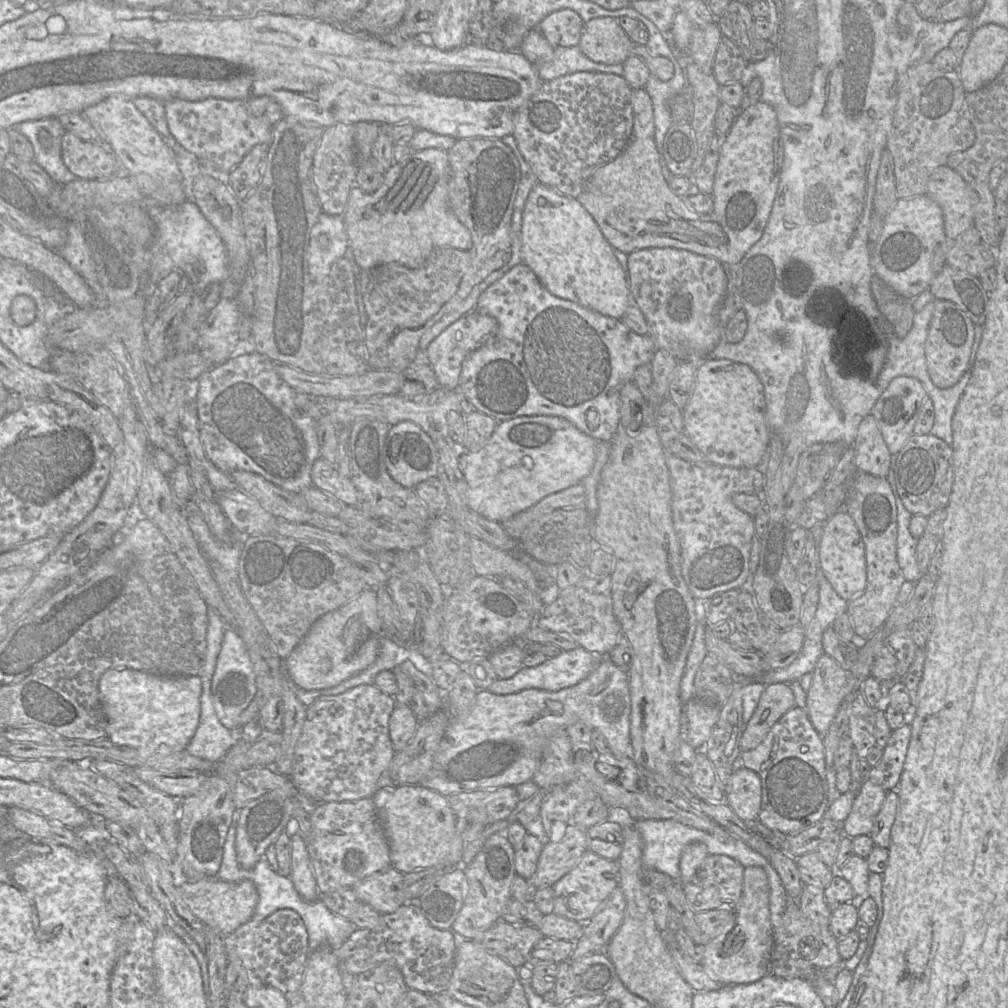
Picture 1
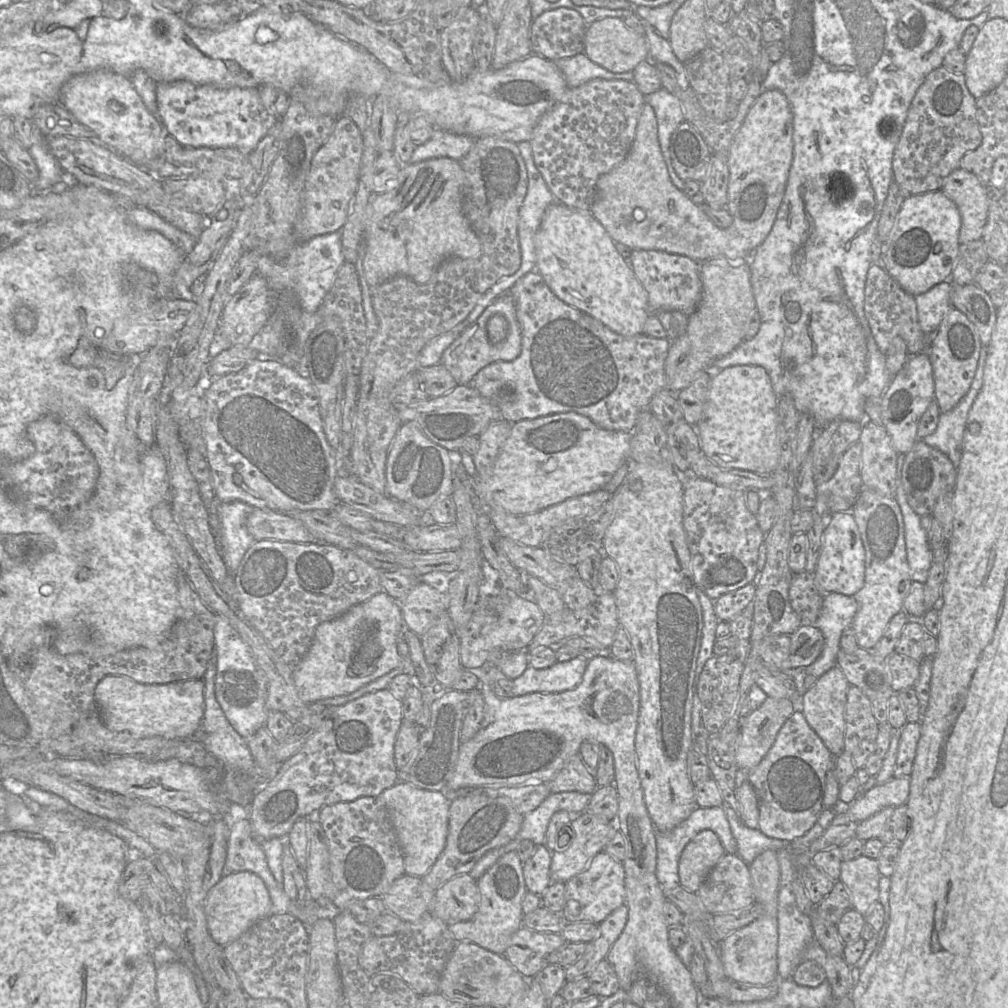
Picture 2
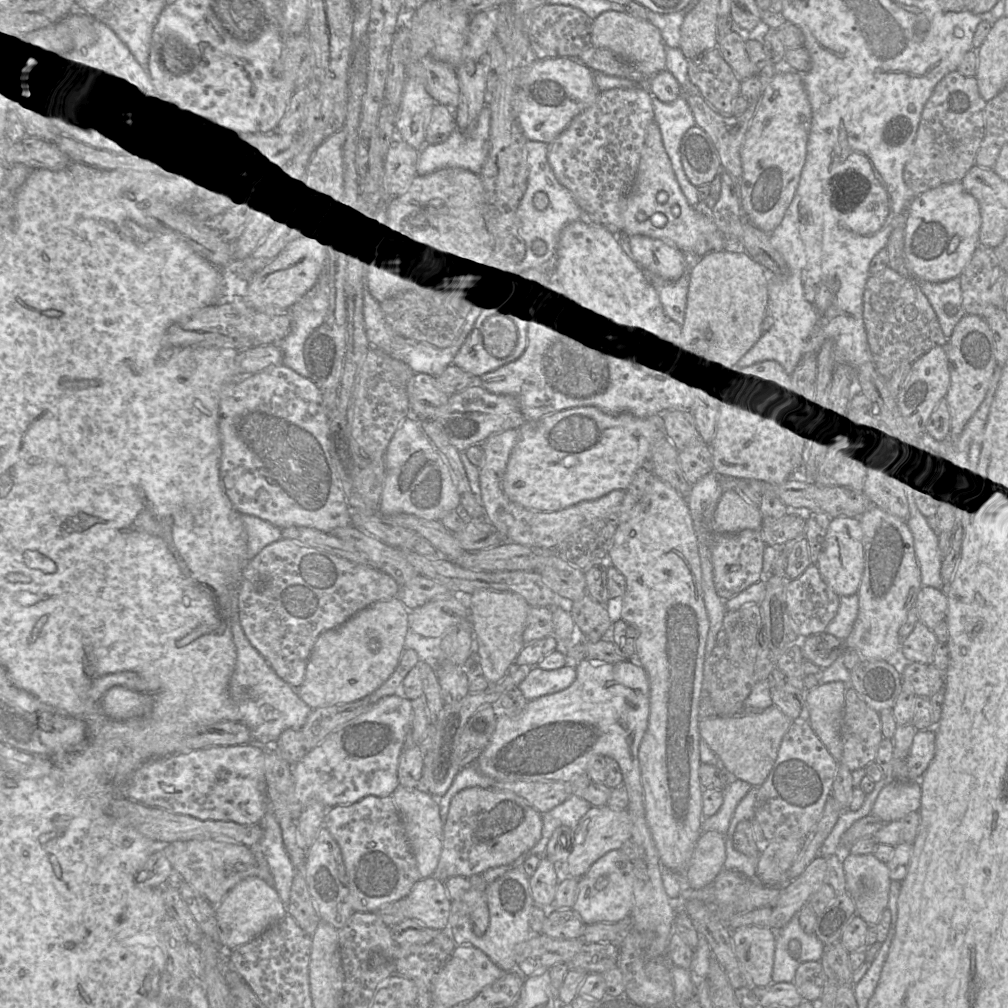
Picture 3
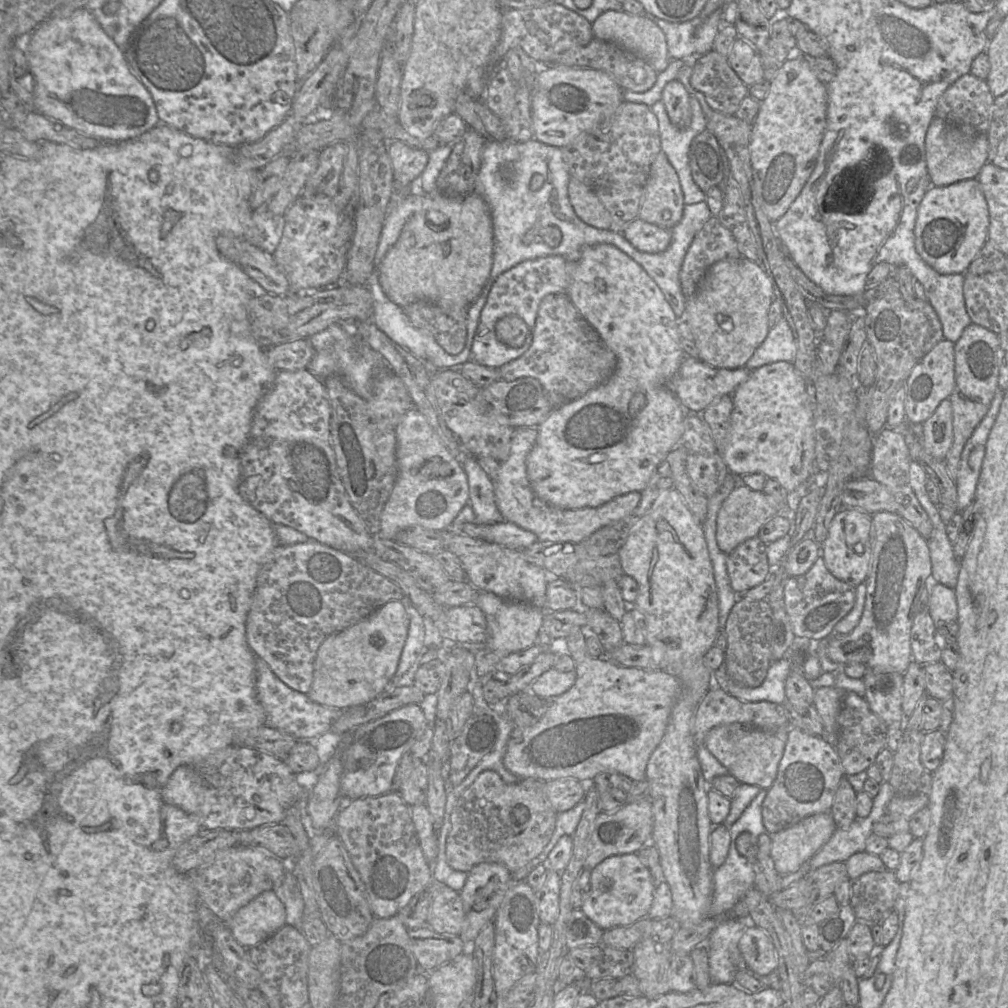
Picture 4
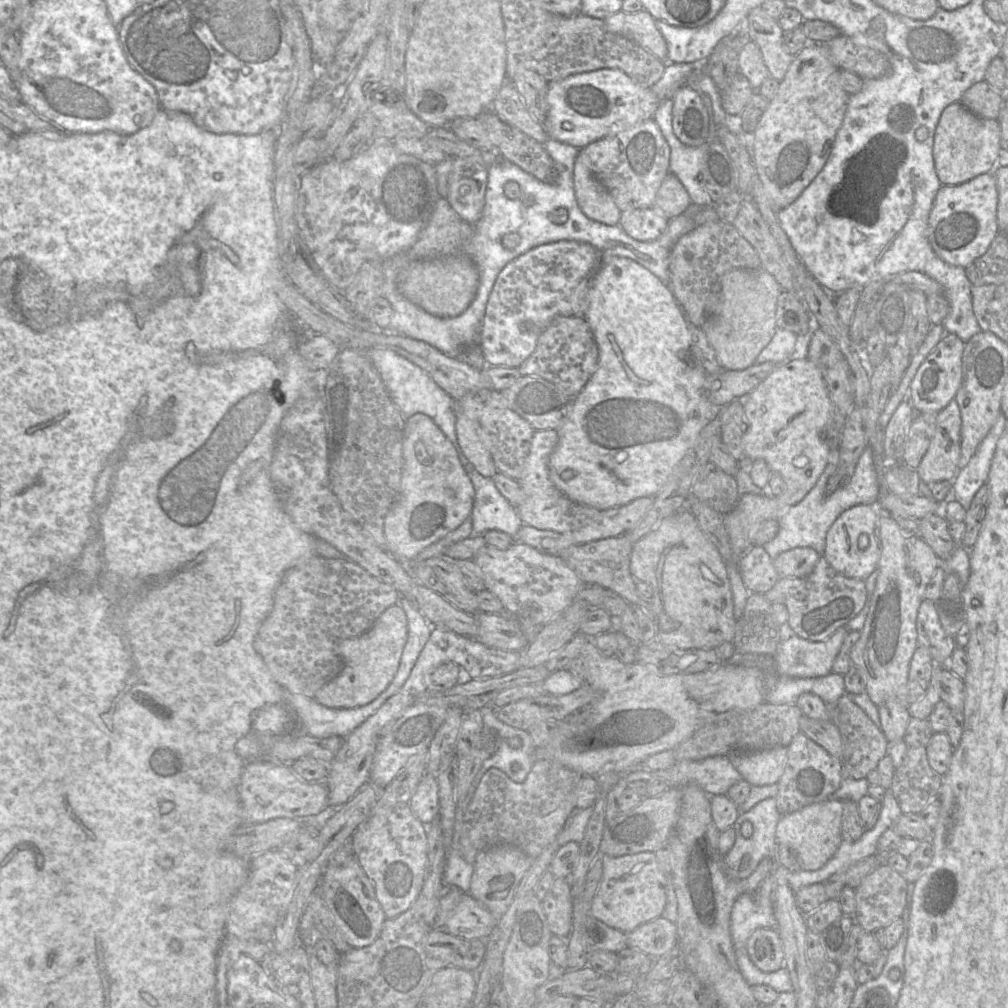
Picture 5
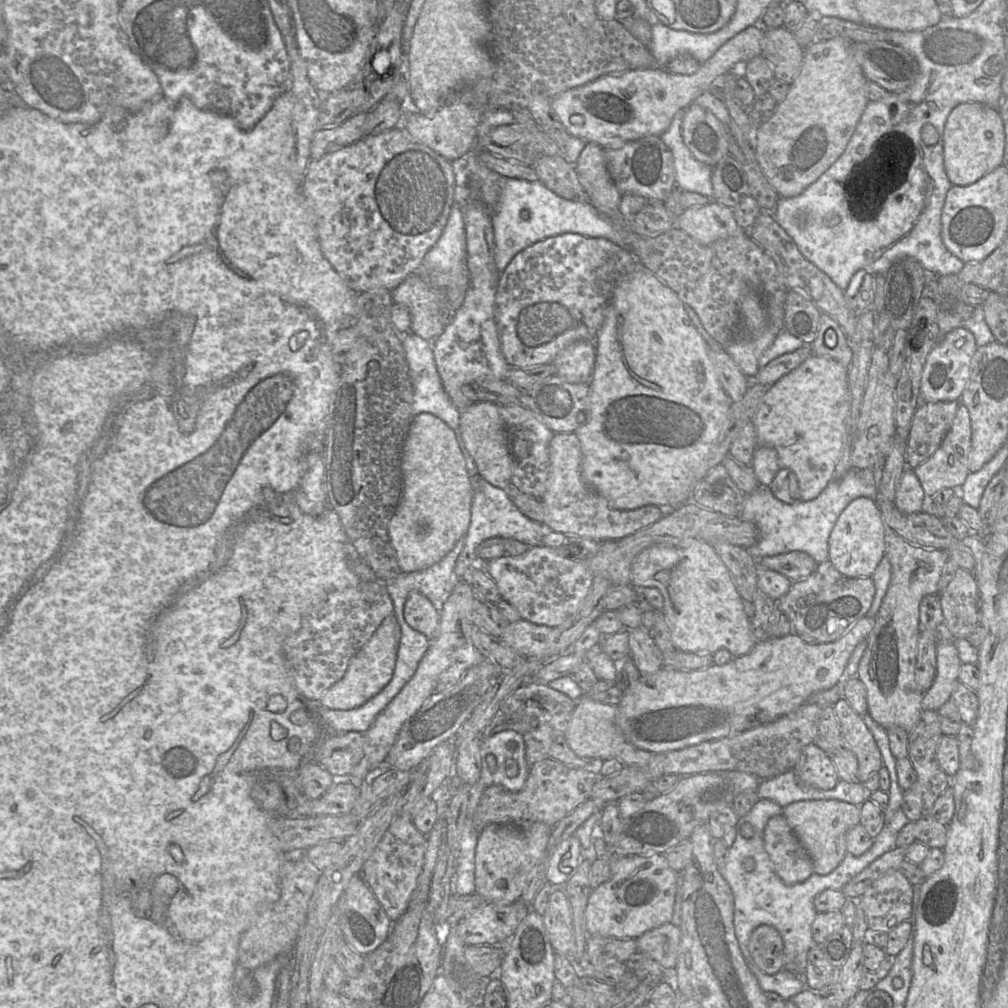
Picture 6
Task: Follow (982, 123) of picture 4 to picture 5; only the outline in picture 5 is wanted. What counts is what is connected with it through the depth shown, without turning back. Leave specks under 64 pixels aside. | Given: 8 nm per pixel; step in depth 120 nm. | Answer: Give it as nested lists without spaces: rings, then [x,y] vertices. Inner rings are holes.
[[[980,81],[969,87],[959,101],[974,114],[985,119],[998,119],[1003,106],[1004,96]]]

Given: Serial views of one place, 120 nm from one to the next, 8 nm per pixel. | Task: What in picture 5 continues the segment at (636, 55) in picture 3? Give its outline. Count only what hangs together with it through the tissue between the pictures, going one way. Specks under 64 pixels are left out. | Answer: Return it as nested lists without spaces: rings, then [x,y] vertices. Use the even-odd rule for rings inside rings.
[[[646,10],[634,13],[619,11],[604,19],[610,32],[633,40],[657,58],[665,61],[667,44],[661,32],[655,26],[655,19]]]

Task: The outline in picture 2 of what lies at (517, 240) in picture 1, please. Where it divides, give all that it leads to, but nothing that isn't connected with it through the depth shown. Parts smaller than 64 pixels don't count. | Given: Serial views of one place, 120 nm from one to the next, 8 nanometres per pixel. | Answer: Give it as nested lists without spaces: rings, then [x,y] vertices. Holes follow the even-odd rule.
[[[519,142],[517,145],[524,159],[528,175],[528,190],[520,208],[518,220],[518,238],[522,261],[515,274],[516,278],[520,279],[536,269],[537,256],[534,237],[541,226],[545,210],[556,201],[556,198],[534,163],[530,142]]]

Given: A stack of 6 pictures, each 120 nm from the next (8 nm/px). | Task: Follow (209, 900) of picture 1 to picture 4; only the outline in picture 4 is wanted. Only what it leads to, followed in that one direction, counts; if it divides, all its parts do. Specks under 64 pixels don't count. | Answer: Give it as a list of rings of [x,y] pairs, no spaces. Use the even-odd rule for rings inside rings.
[[[268,890],[238,909],[225,924],[235,941],[248,949],[274,934],[285,922],[284,905],[274,890]]]

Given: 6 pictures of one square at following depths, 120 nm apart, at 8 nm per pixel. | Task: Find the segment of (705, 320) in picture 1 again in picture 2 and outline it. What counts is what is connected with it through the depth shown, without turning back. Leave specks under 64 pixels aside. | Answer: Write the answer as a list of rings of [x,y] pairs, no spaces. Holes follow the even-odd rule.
[[[636,249],[631,251],[631,267],[647,292],[651,312],[681,311],[689,317],[696,310],[702,293],[699,262],[665,251]]]

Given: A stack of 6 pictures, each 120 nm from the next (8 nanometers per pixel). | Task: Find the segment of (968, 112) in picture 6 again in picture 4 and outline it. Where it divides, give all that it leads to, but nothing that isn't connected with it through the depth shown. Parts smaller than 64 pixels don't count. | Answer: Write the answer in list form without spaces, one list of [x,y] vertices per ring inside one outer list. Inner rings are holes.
[[[935,117],[928,128],[925,150],[932,186],[947,186],[966,179],[976,179],[981,168],[989,160],[987,133],[977,133],[966,126],[956,125],[941,117]]]

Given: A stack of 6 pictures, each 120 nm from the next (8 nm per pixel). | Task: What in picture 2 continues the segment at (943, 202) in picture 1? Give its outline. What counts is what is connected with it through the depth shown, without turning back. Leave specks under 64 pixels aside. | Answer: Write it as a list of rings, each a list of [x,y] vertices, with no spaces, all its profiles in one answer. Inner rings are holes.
[[[962,168],[952,171],[942,183],[943,191],[957,206],[961,216],[959,243],[982,238],[987,221],[991,189]]]

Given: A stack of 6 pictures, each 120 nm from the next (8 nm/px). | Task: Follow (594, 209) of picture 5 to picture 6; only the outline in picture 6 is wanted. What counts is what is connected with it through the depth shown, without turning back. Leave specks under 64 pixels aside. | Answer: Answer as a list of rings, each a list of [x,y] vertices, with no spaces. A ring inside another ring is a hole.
[[[588,143],[579,155],[576,170],[594,208],[606,217],[620,214],[622,194],[608,170],[604,148]]]

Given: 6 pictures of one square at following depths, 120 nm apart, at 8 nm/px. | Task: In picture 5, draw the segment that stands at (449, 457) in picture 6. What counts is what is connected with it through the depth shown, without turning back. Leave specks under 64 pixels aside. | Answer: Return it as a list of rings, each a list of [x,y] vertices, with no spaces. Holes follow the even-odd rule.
[[[416,413],[405,423],[402,444],[402,477],[399,495],[384,520],[384,535],[388,552],[402,564],[411,561],[427,546],[443,538],[470,516],[475,490],[462,466],[453,444],[426,414]]]

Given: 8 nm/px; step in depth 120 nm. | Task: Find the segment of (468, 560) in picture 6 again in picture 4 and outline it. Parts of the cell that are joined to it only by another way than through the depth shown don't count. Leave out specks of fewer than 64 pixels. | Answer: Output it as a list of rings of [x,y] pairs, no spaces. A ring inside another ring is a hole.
[[[462,449],[459,461],[463,463],[468,478],[469,502],[475,514],[474,523],[489,525],[505,521],[495,502],[494,484],[476,458]]]

